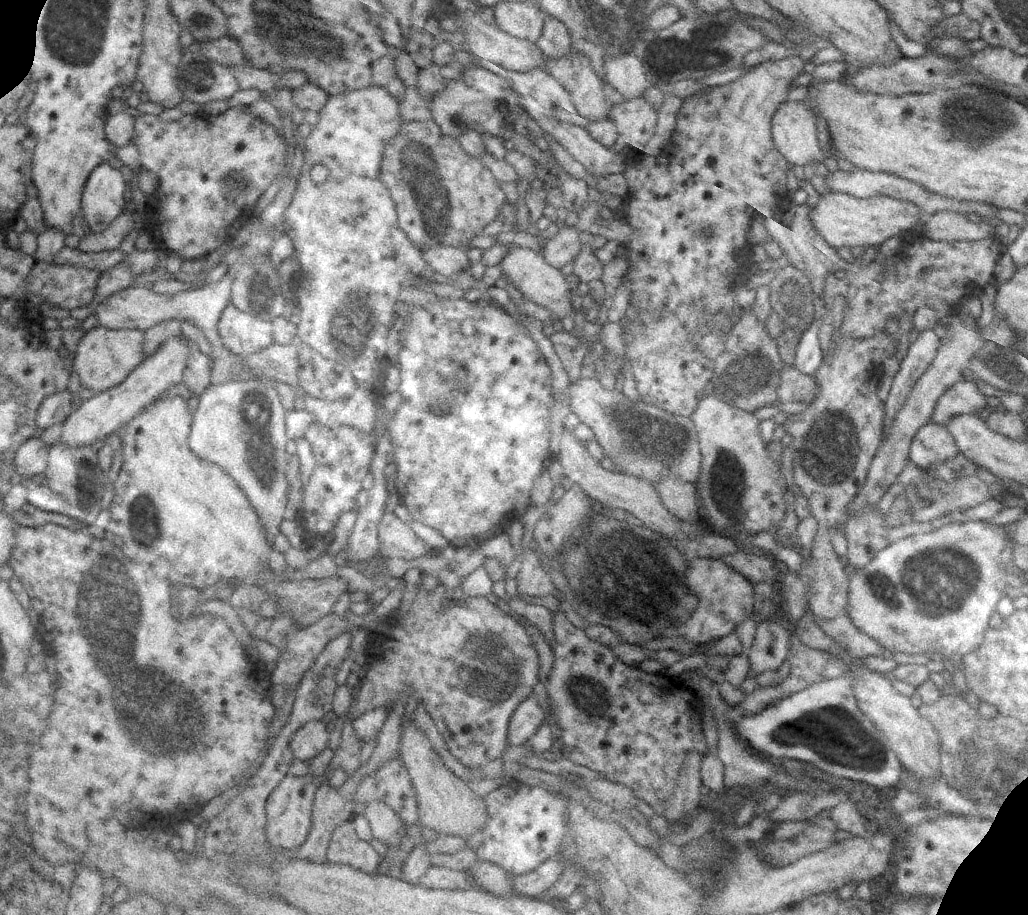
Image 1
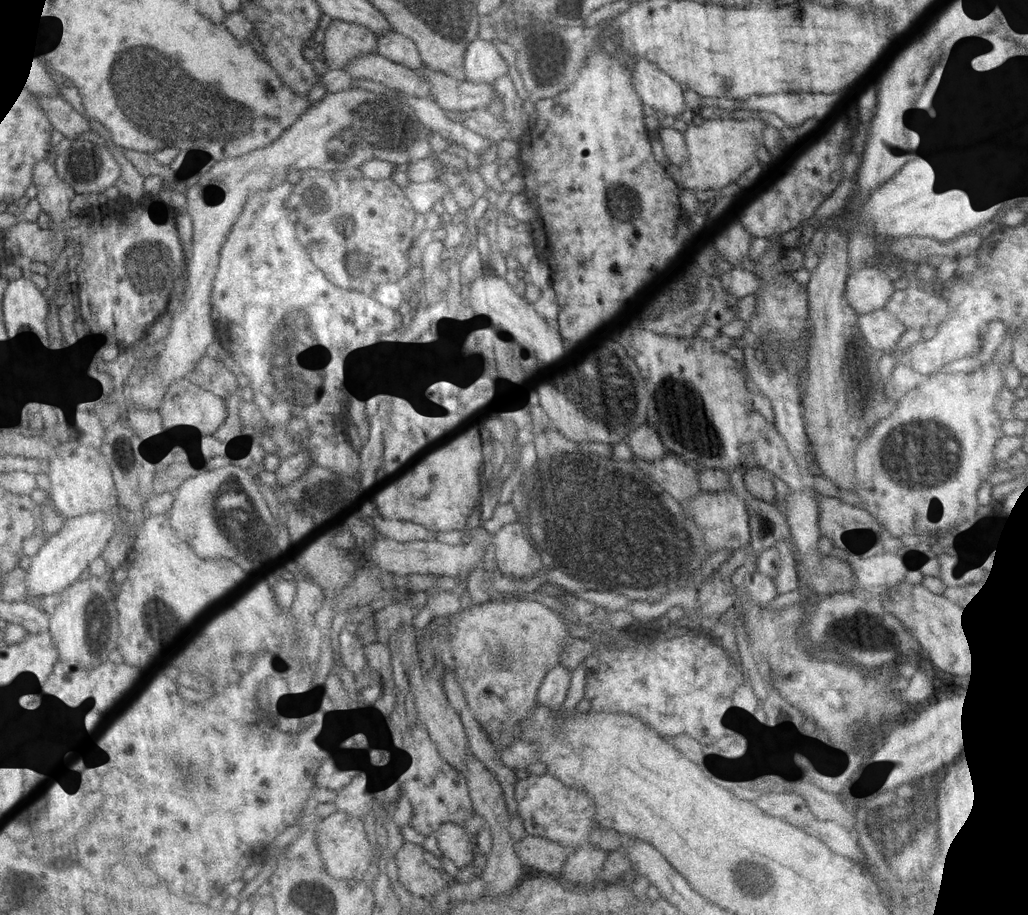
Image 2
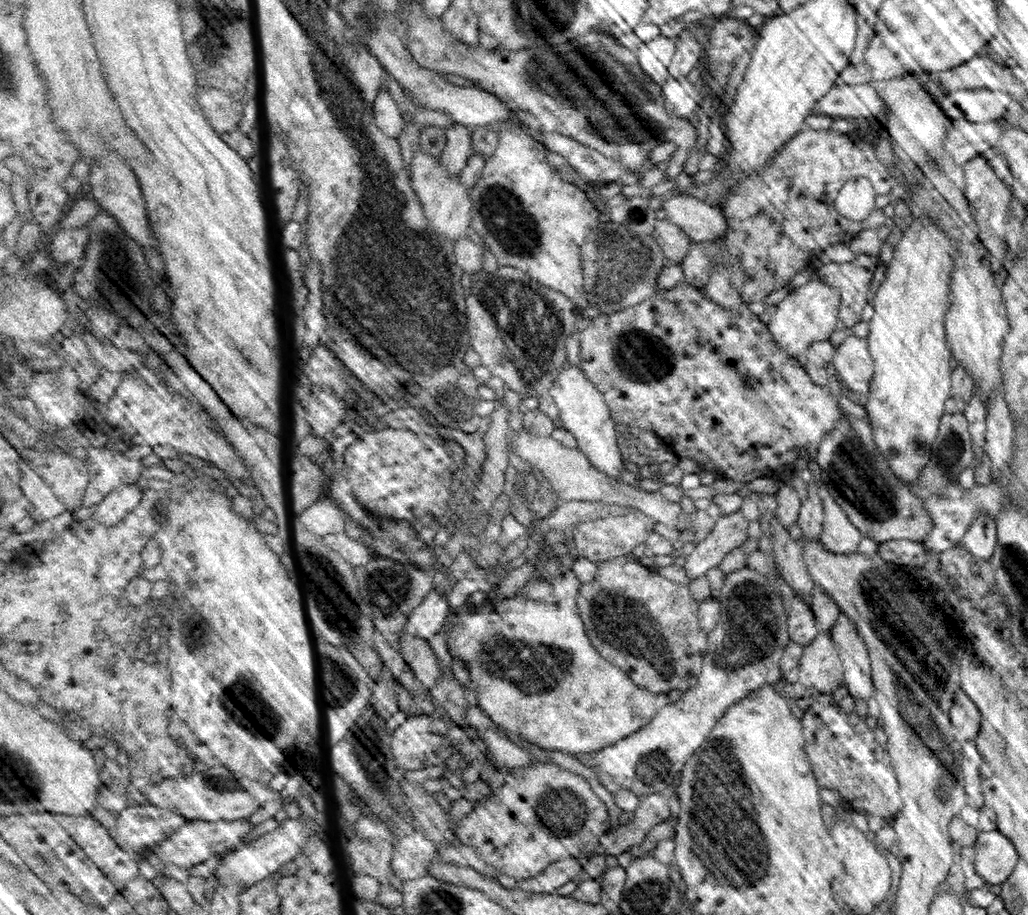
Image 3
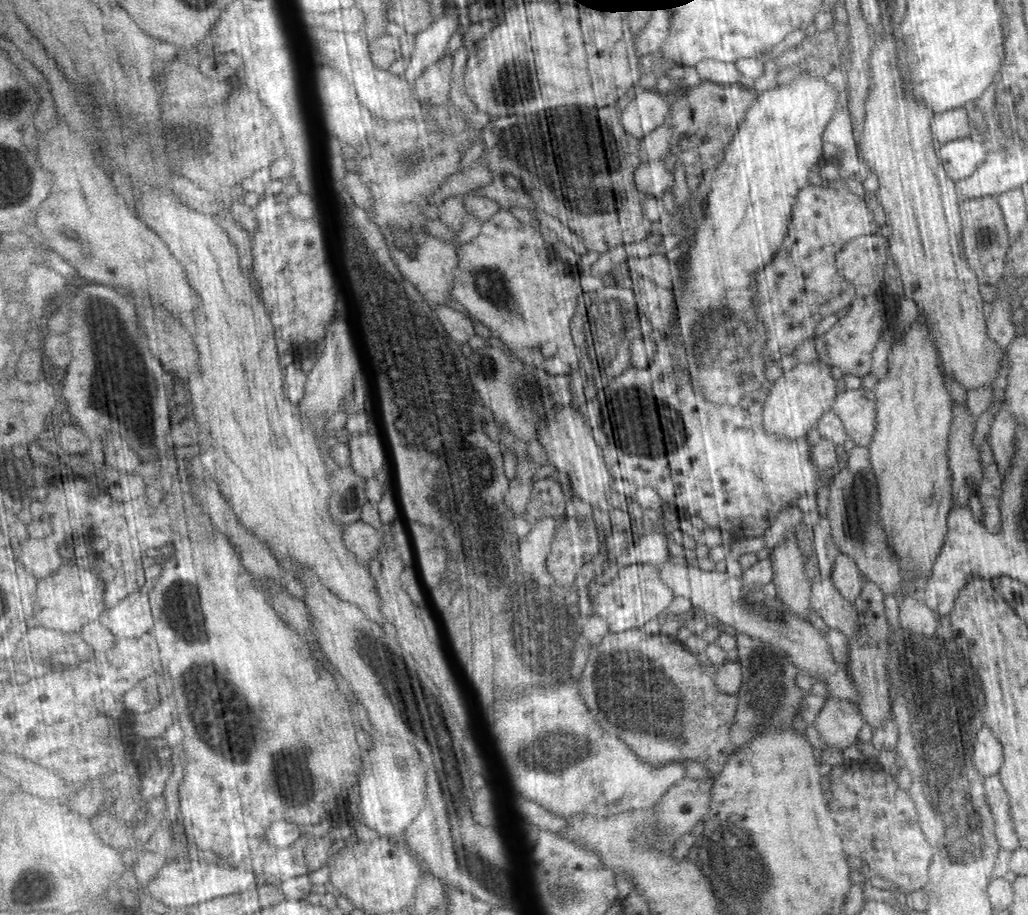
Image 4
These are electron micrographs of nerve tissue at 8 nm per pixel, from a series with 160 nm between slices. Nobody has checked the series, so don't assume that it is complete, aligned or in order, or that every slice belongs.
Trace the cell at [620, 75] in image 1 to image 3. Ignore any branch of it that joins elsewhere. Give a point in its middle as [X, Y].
[837, 534]

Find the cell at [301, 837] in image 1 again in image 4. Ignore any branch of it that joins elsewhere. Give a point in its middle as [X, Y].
[72, 599]

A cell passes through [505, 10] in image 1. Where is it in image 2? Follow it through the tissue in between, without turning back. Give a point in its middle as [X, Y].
[345, 40]

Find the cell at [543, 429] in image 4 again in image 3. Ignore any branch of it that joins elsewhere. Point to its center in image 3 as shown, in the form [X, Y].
[585, 412]

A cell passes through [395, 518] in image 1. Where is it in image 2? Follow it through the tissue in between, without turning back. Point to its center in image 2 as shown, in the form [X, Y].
[403, 556]

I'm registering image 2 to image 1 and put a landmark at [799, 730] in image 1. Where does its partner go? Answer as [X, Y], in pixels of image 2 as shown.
[823, 638]

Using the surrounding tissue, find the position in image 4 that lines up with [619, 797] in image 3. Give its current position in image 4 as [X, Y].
[627, 870]

